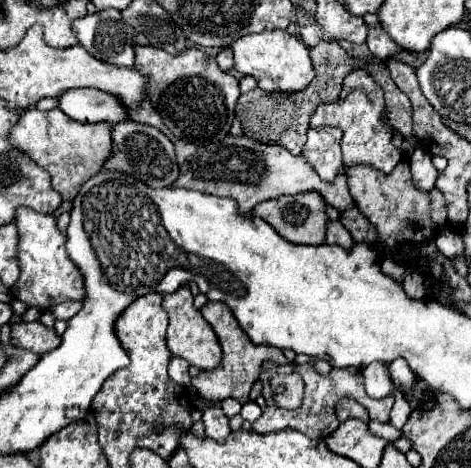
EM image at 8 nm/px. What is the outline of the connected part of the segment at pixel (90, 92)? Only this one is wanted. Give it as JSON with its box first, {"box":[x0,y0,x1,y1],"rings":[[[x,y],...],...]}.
{"box":[60,88,128,122],"rings":[[[76,88],[60,96],[60,110],[78,122],[110,122],[128,120],[128,110],[118,96],[96,88]]]}

